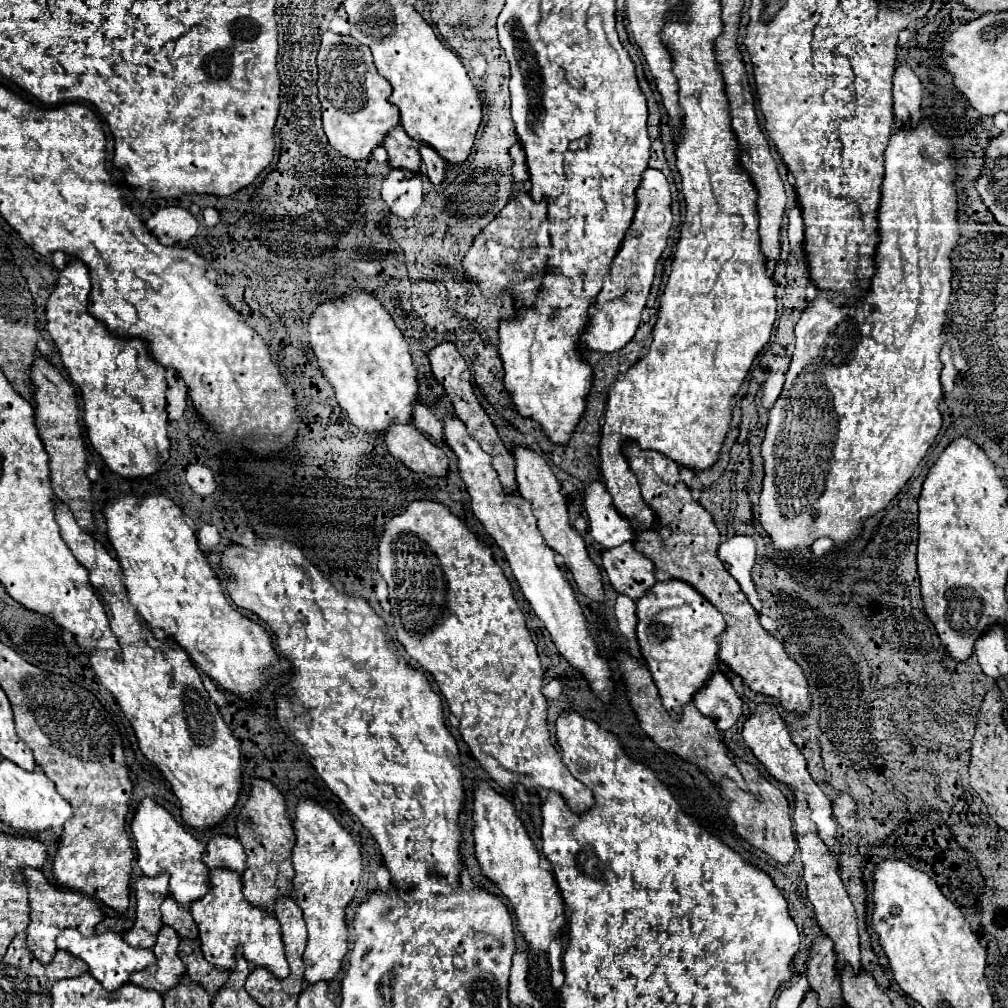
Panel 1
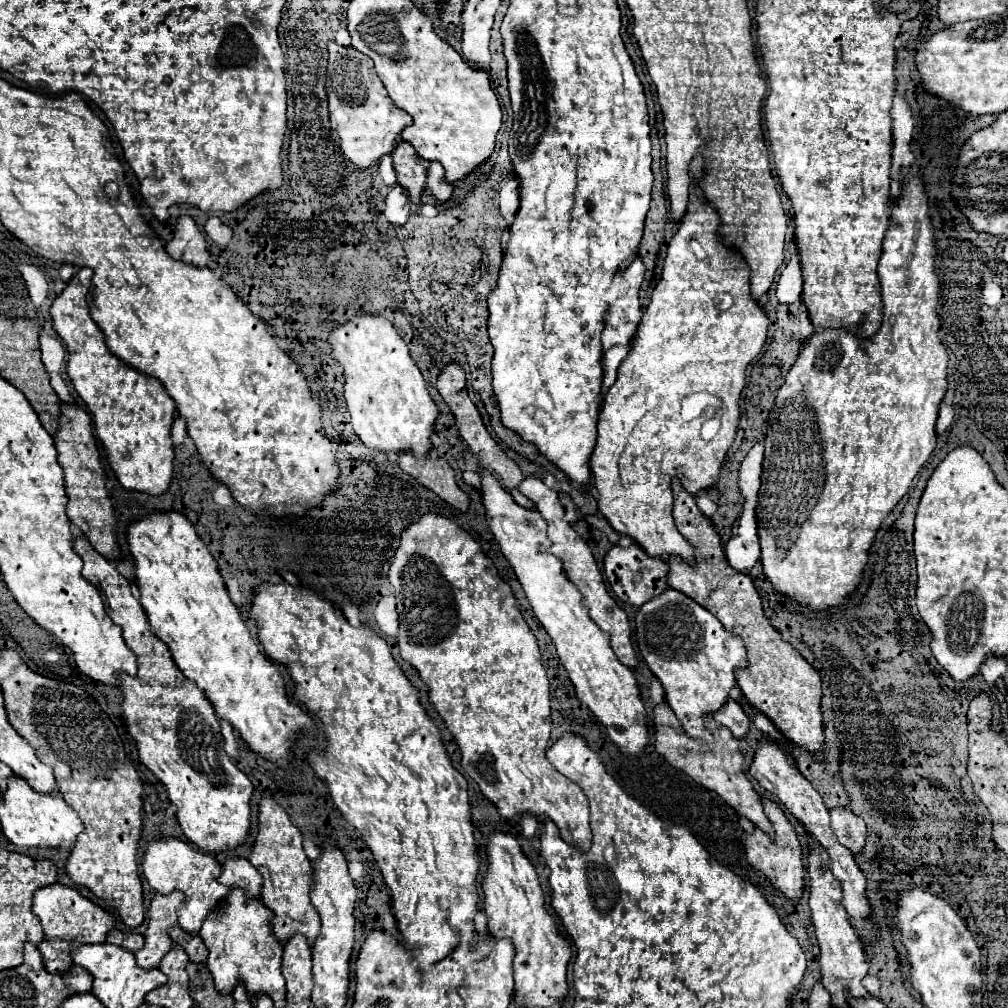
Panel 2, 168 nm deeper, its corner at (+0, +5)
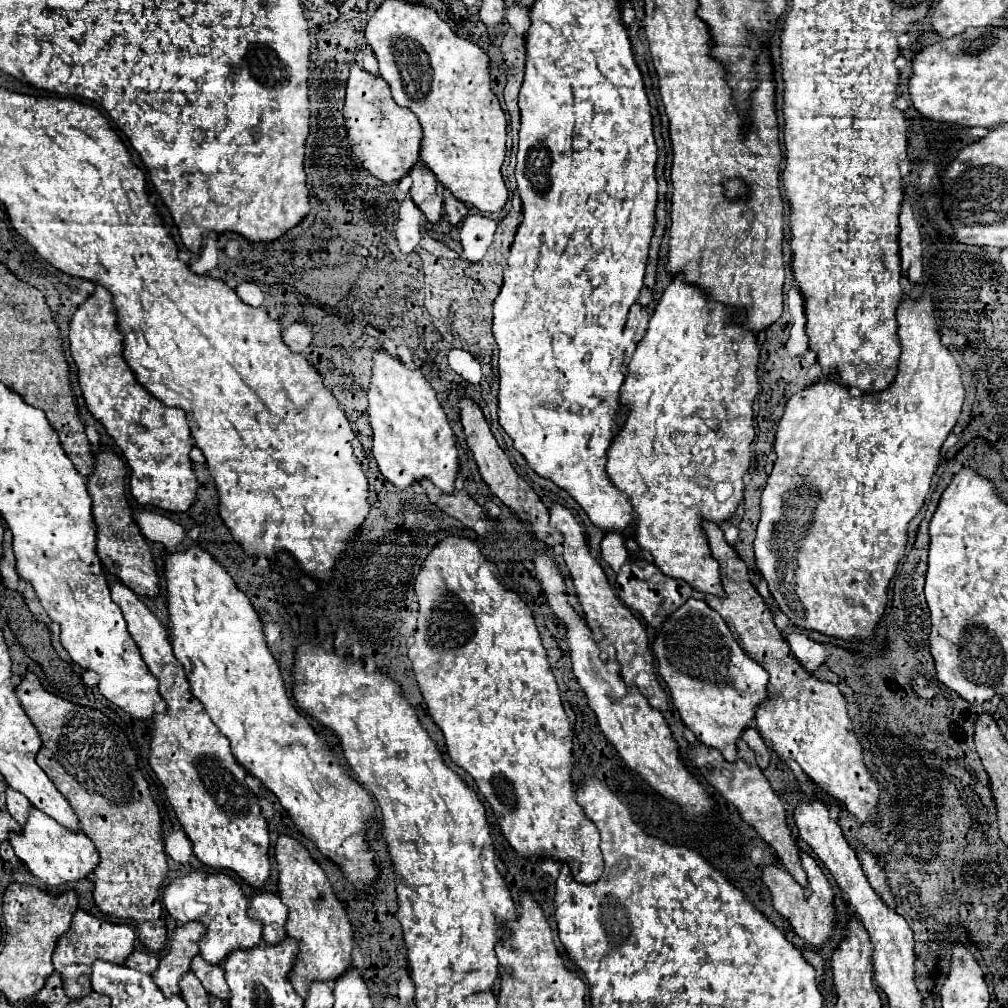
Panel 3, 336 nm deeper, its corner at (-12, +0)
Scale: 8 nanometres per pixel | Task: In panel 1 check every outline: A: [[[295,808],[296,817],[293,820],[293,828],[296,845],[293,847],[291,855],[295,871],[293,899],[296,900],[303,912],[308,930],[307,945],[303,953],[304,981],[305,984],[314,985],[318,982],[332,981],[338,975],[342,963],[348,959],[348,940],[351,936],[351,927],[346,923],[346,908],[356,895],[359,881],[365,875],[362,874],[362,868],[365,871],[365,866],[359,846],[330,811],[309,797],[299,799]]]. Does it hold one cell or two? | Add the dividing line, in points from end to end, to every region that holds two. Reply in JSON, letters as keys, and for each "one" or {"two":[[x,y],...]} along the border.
{"A":"one"}

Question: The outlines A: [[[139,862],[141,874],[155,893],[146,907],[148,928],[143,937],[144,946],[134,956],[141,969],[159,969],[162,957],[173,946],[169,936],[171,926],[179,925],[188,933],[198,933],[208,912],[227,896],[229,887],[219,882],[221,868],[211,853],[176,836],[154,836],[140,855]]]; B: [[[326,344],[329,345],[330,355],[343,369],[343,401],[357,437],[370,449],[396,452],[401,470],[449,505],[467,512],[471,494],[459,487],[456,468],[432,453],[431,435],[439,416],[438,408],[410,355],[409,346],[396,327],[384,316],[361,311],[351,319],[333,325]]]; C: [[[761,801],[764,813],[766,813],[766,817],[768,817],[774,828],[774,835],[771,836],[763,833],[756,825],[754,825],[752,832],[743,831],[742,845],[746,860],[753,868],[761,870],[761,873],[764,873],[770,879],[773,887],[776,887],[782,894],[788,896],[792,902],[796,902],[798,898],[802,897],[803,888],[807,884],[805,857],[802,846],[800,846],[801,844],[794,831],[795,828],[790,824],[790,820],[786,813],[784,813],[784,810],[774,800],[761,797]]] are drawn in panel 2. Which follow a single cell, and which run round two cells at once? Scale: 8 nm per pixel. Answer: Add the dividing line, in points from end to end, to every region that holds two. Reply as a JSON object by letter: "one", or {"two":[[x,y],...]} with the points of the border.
{"A":{"two":[[155,892],[168,893],[175,889],[183,894],[184,898],[176,909],[177,924]]},"B":{"two":[[431,452],[424,457],[417,457],[409,449],[401,449],[397,453]]},"C":"one"}

